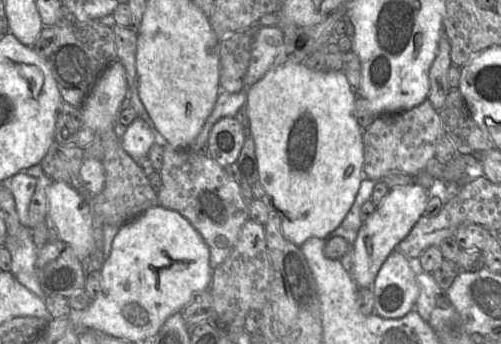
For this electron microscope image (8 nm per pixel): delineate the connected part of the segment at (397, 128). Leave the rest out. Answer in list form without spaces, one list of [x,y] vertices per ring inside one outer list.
[[[426,99],[420,105],[406,111],[377,115],[363,132],[364,176],[379,181],[381,177],[397,173],[426,172],[436,180],[467,182],[466,164],[462,155],[447,163],[435,159],[439,137],[445,134],[438,110]]]

